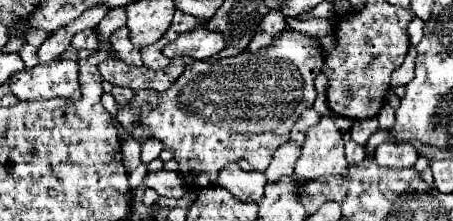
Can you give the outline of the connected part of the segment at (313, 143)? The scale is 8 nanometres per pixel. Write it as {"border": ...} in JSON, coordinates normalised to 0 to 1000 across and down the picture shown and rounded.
{"border":[[[713,525],[700,570],[687,570],[651,742],[651,796],[695,814],[713,787],[766,787],[766,724],[757,697],[753,588],[735,561],[731,525]]]}

